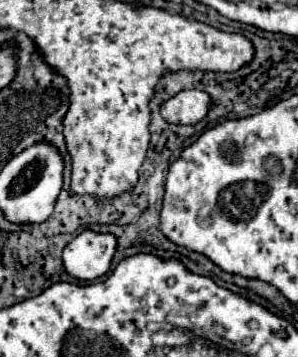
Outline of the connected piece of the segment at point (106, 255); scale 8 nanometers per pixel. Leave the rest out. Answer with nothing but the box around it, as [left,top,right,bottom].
[62,231,116,281]

